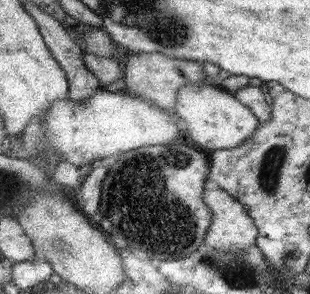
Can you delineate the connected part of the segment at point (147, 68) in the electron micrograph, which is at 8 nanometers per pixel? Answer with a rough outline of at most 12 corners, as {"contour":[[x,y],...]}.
{"contour":[[159,53],[124,62],[127,92],[171,111],[181,86],[209,84],[194,62]]}

